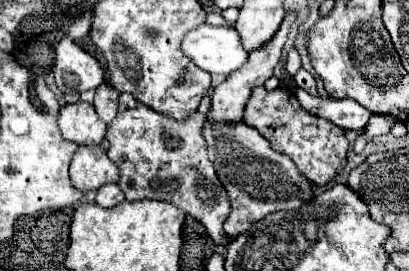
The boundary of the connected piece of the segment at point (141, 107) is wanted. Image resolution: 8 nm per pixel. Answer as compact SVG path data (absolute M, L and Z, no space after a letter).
M125 92L119 98L119 112L111 128L107 128L107 156L119 168L117 184L127 200L151 198L169 202L203 222L215 244L227 244L229 238L223 234L223 222L229 214L229 200L207 158L203 126L205 114L199 110L191 112L185 120L173 120Z

